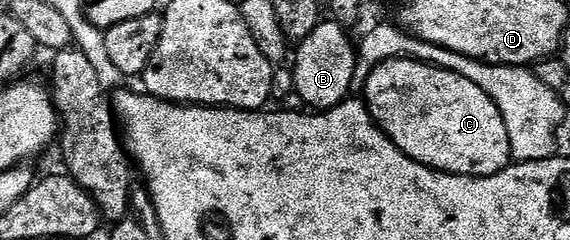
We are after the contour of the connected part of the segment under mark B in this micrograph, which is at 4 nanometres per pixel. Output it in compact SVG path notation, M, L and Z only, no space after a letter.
M322 20L296 47L297 63L292 63L296 97L306 102L306 107L320 112L338 106L350 97L349 90L357 78L357 50L349 43L346 27L336 20Z

